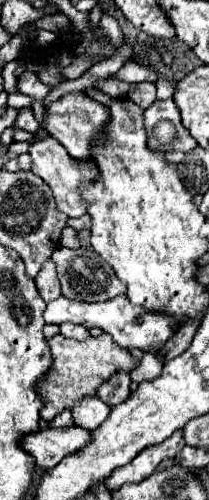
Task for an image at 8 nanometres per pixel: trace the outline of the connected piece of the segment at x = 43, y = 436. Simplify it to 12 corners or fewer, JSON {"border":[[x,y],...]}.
{"border":[[81,427],[39,429],[23,437],[37,467],[53,469],[89,443]]}

